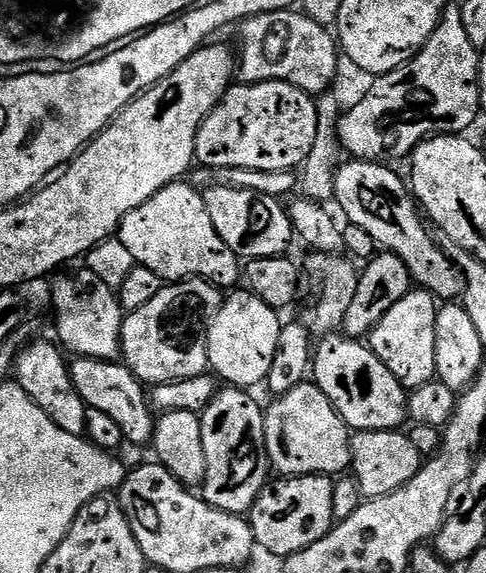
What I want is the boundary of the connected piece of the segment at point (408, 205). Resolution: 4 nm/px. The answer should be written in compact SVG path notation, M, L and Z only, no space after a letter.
M347 160L335 177L334 201L339 202L346 221L369 232L376 247L396 254L409 268L412 283L435 295L439 300L459 300L463 297L463 274L433 237L420 207L406 181L403 182L382 161Z

